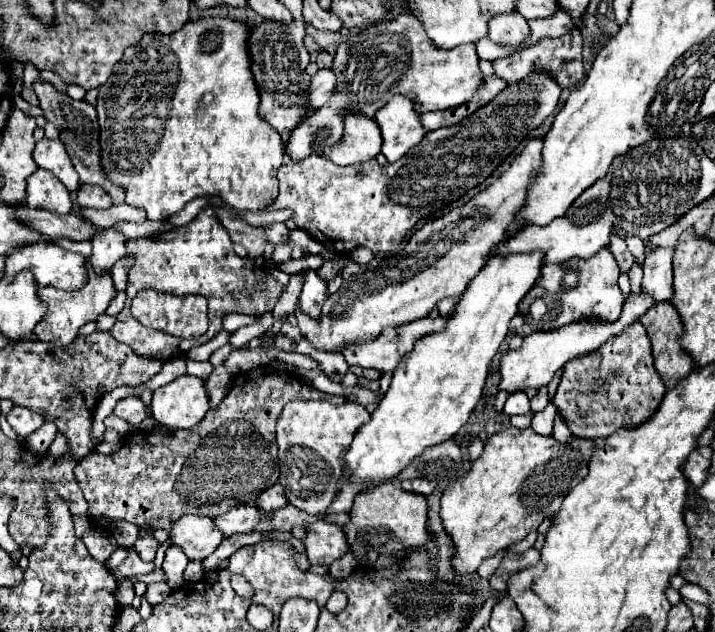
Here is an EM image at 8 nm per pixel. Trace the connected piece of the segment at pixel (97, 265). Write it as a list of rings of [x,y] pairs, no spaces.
[[[116,227],[100,229],[100,233],[92,239],[92,257],[90,263],[96,273],[110,271],[112,265],[126,255],[126,235]]]

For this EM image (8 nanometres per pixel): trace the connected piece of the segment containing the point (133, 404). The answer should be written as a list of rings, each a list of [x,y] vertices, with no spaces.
[[[126,397],[126,399],[118,401],[118,405],[114,407],[114,415],[128,421],[132,427],[138,427],[148,417],[146,405],[138,397]]]

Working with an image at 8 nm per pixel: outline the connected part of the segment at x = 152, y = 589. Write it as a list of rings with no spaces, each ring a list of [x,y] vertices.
[[[152,583],[152,585],[148,585],[148,591],[146,591],[144,597],[148,599],[150,605],[158,605],[158,603],[162,603],[170,593],[172,593],[172,589],[170,589],[166,583]]]

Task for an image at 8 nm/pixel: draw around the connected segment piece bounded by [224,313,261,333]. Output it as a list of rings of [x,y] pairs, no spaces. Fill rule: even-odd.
[[[240,313],[240,315],[226,315],[224,317],[224,329],[226,331],[236,331],[236,329],[240,329],[242,325],[252,325],[259,322],[261,316],[253,316],[253,315],[246,315]]]

